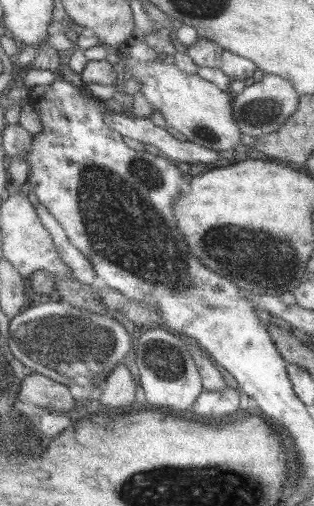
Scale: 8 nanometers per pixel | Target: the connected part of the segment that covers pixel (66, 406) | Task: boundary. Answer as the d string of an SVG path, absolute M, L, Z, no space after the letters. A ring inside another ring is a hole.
M32 372L24 378L17 400L44 407L46 410L70 411L76 405L67 384L60 383L42 372Z

